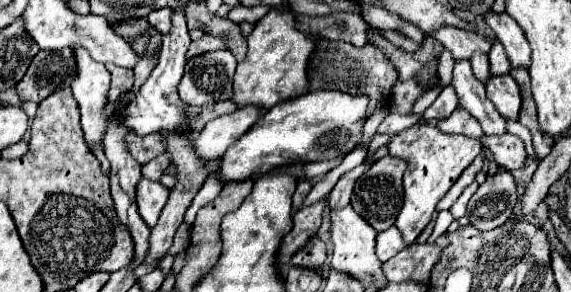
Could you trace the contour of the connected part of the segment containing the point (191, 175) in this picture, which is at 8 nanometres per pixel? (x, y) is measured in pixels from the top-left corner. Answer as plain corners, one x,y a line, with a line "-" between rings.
159,130
161,138
167,142
167,148
165,152
169,154
171,158
171,164
177,168
175,172
175,186
171,188
171,194
169,194
169,200
165,204
165,208
161,210
161,216
159,216
159,222
157,226
151,230
151,246
149,246
149,254
147,254
147,260
145,262
155,262
159,256
167,254
171,242
173,242
173,236
177,232
177,228
183,224
183,216
187,212
187,208
191,206
191,200
193,196
199,192
199,188
203,186
205,178
209,176
209,172
205,170
205,166
199,162
199,158
195,156
195,150
189,142
189,136
187,134
181,134
181,132
167,132
167,130

